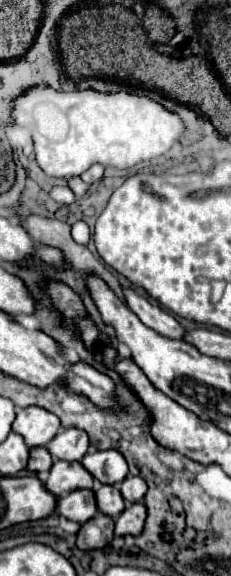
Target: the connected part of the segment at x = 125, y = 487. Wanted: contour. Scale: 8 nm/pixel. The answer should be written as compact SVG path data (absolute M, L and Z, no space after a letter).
M129 475L123 483L121 483L121 495L125 501L129 503L137 503L145 497L147 493L147 483L141 479L141 477L133 477Z

